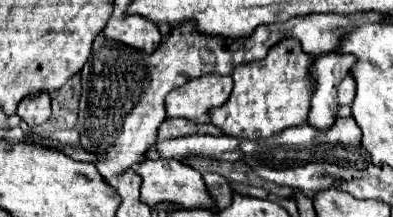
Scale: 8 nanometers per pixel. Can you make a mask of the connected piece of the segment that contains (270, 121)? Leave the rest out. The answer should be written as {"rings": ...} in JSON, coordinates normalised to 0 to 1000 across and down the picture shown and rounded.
{"rings":[[[725,175],[710,203],[700,203],[695,221],[684,221],[679,258],[669,276],[649,276],[639,295],[613,295],[608,313],[598,313],[590,336],[593,415],[583,461],[557,488],[557,498],[537,498],[532,535],[537,562],[573,618],[573,627],[593,627],[608,645],[664,645],[664,636],[684,636],[700,627],[740,581],[771,581],[781,562],[781,507],[786,507],[786,452],[791,452],[791,378],[781,369],[781,323],[791,304],[791,258],[781,258],[766,230],[766,203],[746,175]]]}

